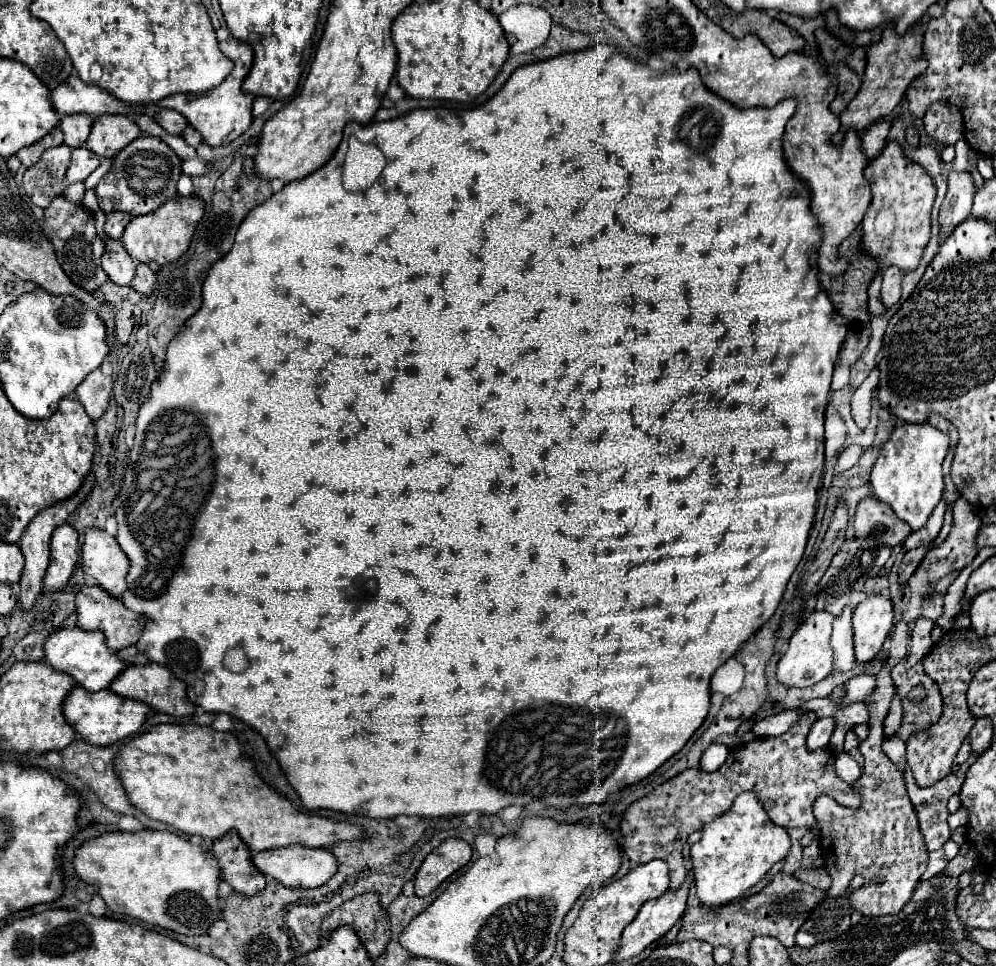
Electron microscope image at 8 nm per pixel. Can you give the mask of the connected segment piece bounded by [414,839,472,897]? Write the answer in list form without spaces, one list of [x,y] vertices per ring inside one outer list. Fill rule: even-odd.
[[[446,839],[440,847],[434,849],[418,869],[414,879],[416,895],[426,897],[442,885],[450,875],[460,871],[472,859],[472,847],[462,839]]]

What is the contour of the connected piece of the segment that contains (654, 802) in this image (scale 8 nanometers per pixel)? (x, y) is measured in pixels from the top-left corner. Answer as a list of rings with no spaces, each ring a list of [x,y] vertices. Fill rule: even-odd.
[[[804,717],[780,737],[758,737],[750,743],[734,747],[728,753],[726,763],[714,773],[706,773],[702,769],[686,769],[652,789],[640,801],[632,803],[620,823],[624,853],[628,859],[636,865],[648,863],[652,859],[664,859],[670,867],[670,889],[678,889],[688,873],[682,859],[682,847],[686,845],[688,835],[700,831],[706,823],[722,815],[742,791],[754,791],[762,801],[770,821],[784,829],[810,829],[814,825],[812,805],[820,795],[830,795],[845,807],[860,807],[860,795],[834,771],[834,753],[828,747],[820,747],[816,751],[806,747],[806,735],[812,723],[814,719]]]

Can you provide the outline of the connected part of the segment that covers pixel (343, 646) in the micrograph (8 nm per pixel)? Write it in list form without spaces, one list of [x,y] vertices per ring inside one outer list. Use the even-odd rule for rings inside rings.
[[[598,43],[580,53],[562,53],[560,57],[516,69],[488,103],[460,115],[440,107],[414,109],[390,121],[370,123],[368,127],[348,123],[342,145],[324,167],[302,181],[284,185],[282,191],[274,193],[242,221],[232,251],[208,271],[202,285],[204,301],[200,311],[192,315],[170,341],[164,367],[158,381],[152,383],[150,401],[146,401],[138,413],[136,439],[120,491],[126,497],[120,497],[122,507],[116,513],[116,541],[132,561],[126,577],[128,591],[122,595],[122,601],[128,609],[146,615],[152,621],[136,643],[138,651],[168,669],[176,669],[172,675],[180,681],[194,683],[200,679],[204,689],[196,693],[190,685],[188,693],[194,705],[200,705],[210,713],[234,715],[258,729],[280,765],[288,771],[288,781],[306,809],[332,809],[372,819],[390,819],[396,815],[442,817],[470,811],[494,815],[508,805],[528,805],[534,799],[558,809],[566,809],[574,803],[602,803],[608,795],[654,773],[664,761],[676,755],[704,723],[710,709],[710,679],[714,671],[734,657],[734,653],[774,615],[786,583],[802,559],[814,519],[818,481],[824,473],[824,409],[828,405],[832,369],[846,337],[846,325],[836,325],[836,309],[818,281],[816,257],[822,229],[810,211],[810,187],[792,173],[782,153],[784,127],[794,115],[794,109],[794,97],[782,99],[772,109],[738,109],[708,91],[704,83],[698,81],[696,69],[656,73],[646,63],[628,59],[614,47]],[[688,83],[694,85],[694,91],[684,97],[682,89]],[[350,133],[362,143],[372,143],[374,137],[374,143],[388,161],[378,181],[370,189],[356,193],[342,187],[342,153],[346,151]],[[556,297],[564,297],[564,309],[548,309],[548,301],[556,301]],[[230,647],[242,647],[248,653],[248,671],[232,673],[222,667],[222,657]],[[520,709],[522,729],[508,729],[518,727]]]

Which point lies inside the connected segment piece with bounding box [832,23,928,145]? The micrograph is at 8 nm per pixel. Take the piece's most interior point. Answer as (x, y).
(895, 61)

